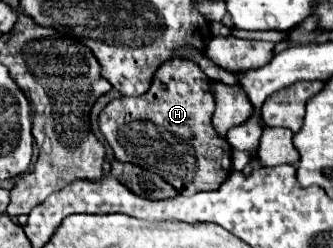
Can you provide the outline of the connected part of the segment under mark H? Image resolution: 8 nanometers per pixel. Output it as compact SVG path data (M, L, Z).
M170 59L166 65L158 67L150 89L142 97L118 97L112 99L104 111L98 115L100 133L110 143L114 157L118 161L134 163L142 169L158 173L164 181L168 181L182 195L194 195L198 191L218 189L220 183L230 175L230 145L224 137L218 137L212 127L214 113L214 97L208 91L208 77L202 69L188 59Z

